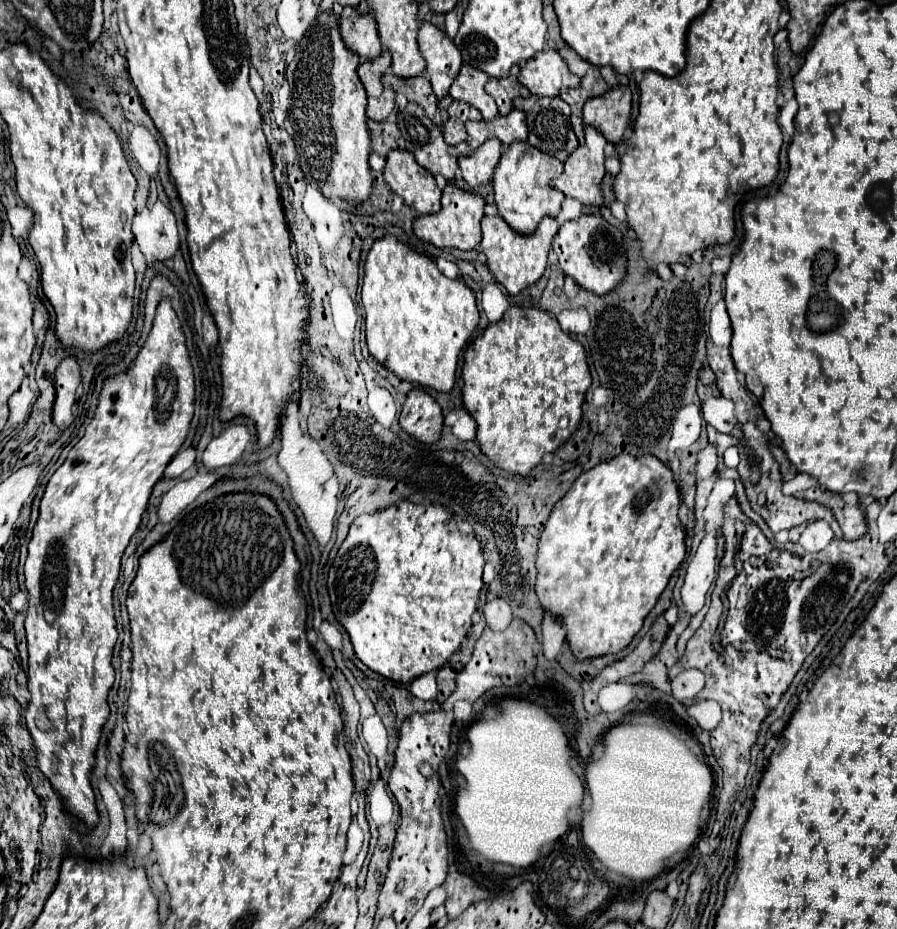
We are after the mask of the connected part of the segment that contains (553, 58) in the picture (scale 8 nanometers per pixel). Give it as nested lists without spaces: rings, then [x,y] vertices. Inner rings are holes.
[[[545,48],[529,58],[527,64],[521,66],[517,80],[533,96],[557,96],[563,86],[579,86],[579,78],[569,72],[567,64],[553,48]]]

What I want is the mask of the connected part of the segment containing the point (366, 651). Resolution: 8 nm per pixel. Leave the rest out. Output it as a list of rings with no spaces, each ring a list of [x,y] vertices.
[[[409,500],[375,514],[363,514],[351,524],[329,568],[327,590],[333,614],[349,634],[357,658],[373,672],[401,684],[447,664],[449,656],[459,650],[467,636],[471,616],[477,610],[485,566],[481,544],[473,534],[463,534],[449,517],[441,505],[411,504]]]

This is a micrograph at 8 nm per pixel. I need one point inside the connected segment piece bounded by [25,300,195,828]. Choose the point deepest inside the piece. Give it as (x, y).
(92, 506)

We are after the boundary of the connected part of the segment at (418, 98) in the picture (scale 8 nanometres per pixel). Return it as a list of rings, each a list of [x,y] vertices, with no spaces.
[[[425,74],[415,76],[415,78],[405,78],[403,80],[403,90],[405,90],[405,96],[411,102],[417,102],[419,106],[423,106],[427,116],[433,122],[437,122],[437,126],[443,126],[443,122],[447,122],[441,116],[441,110],[437,108],[437,98],[435,98],[435,94],[431,90],[431,84],[429,84],[429,78]]]

